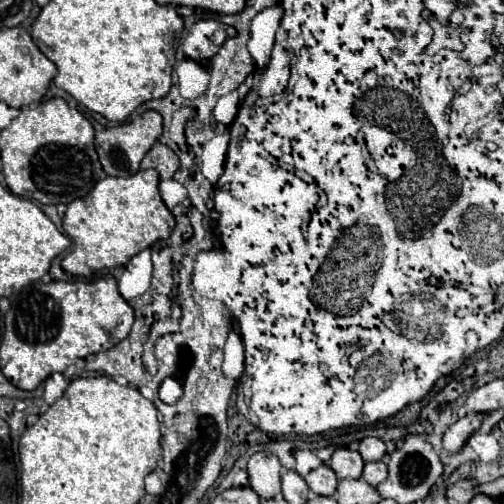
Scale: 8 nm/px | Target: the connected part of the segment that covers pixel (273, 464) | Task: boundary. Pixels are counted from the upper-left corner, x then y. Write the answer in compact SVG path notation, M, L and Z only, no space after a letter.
M268 451L254 453L248 459L248 475L250 475L250 487L262 497L270 499L280 493L280 461Z

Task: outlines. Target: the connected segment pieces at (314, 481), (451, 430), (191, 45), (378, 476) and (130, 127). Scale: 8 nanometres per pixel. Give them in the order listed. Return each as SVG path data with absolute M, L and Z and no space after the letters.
M322 463L318 469L310 471L304 479L306 479L308 487L318 495L332 495L336 491L336 485L338 485L336 473L326 463Z
M472 413L472 415L460 417L456 423L452 423L452 425L446 429L446 433L444 433L444 437L442 437L444 449L446 449L448 453L460 451L462 445L466 443L466 439L468 439L480 425L482 425L482 415L480 415L480 413Z
M200 19L200 21L196 21L192 25L192 29L190 29L190 33L186 35L184 43L182 43L184 53L194 61L212 59L220 49L212 41L212 35L214 35L216 29L220 29L220 21L216 21L216 19Z
M366 461L364 463L364 471L362 471L362 479L370 485L378 485L386 479L388 475L388 469L386 469L386 463L384 461Z
M144 111L128 123L120 123L120 125L108 127L104 131L98 131L94 137L94 149L98 153L102 169L114 177L124 177L124 175L136 173L142 157L156 143L160 133L162 133L162 115L158 111Z

